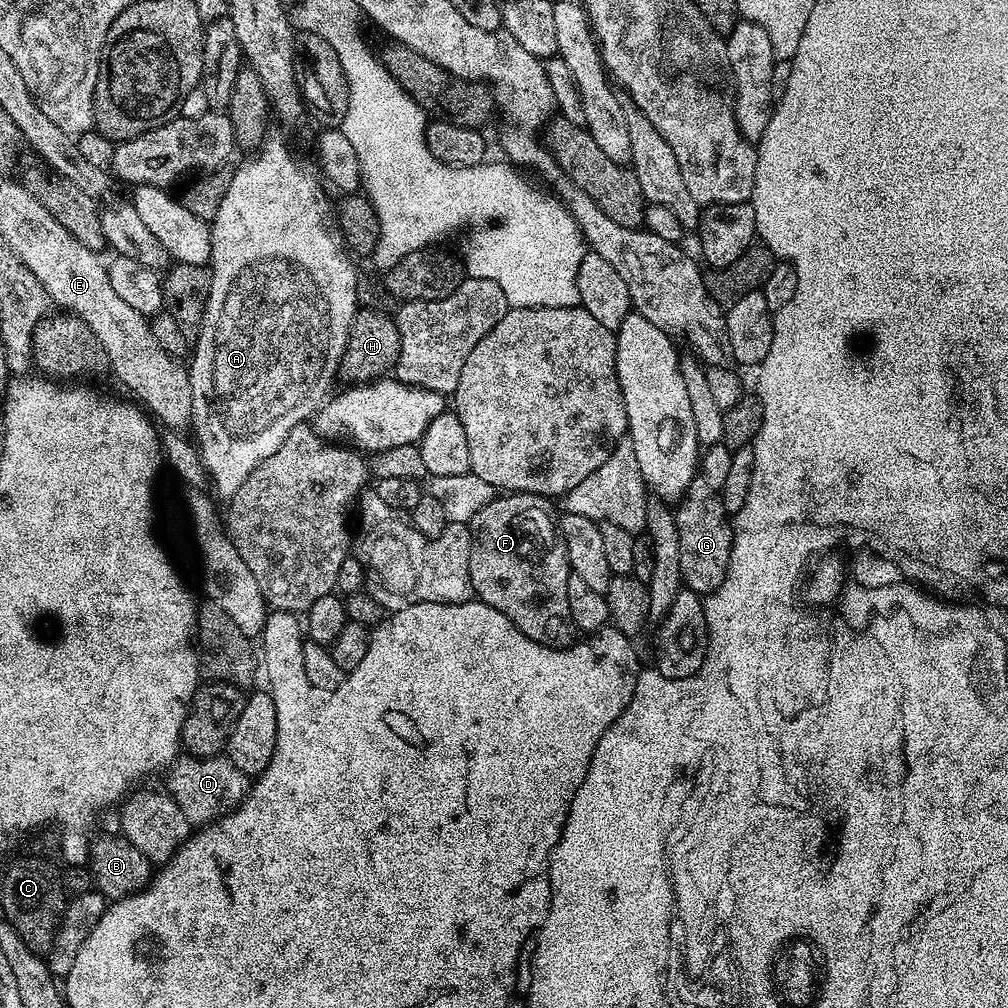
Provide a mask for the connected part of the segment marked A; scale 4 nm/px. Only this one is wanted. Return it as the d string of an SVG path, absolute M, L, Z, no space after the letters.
M269 135L249 160L241 162L234 168L230 178L230 186L222 198L222 206L218 206L218 214L210 221L212 230L212 258L210 261L210 290L204 303L204 313L200 323L200 331L194 337L196 349L192 352L192 364L187 365L190 378L190 398L192 399L191 435L200 457L200 467L210 477L210 488L221 496L224 502L232 499L238 486L246 482L248 475L294 430L315 416L317 408L329 399L328 387L332 379L337 379L340 370L340 359L348 345L348 335L358 311L356 304L356 268L351 264L349 253L346 251L341 237L334 231L330 223L330 204L324 197L325 185L315 167L307 168L302 161L296 160L294 153L288 149L288 144L280 136Z

